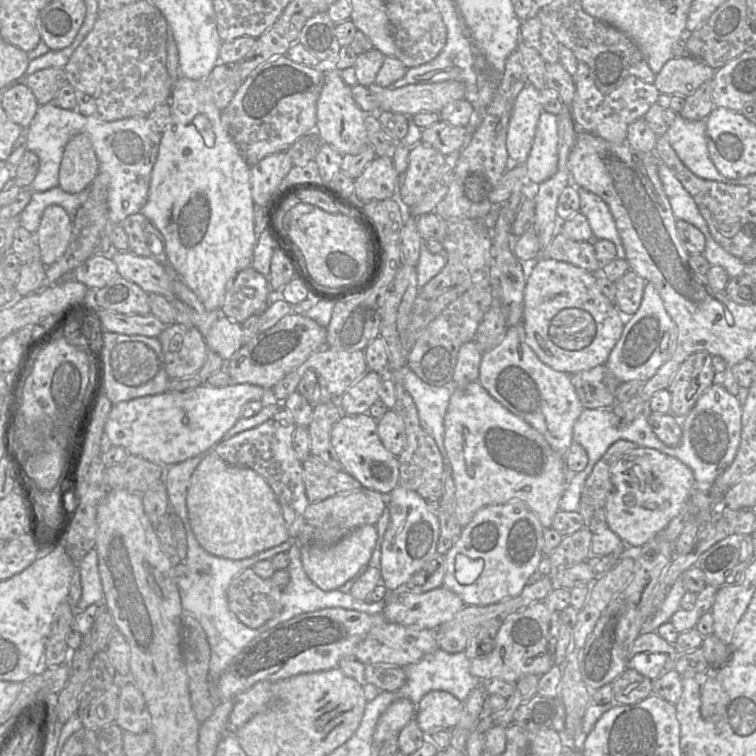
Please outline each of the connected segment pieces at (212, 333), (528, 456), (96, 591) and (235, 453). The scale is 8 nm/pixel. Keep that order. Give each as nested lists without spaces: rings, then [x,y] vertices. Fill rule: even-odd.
[[[224,315],[212,325],[204,337],[207,348],[226,362],[244,345],[241,324]]]
[[[473,381],[466,385],[453,385],[451,388],[452,393],[444,417],[444,446],[451,465],[451,474],[456,488],[455,515],[459,524],[464,528],[472,520],[475,513],[485,506],[506,504],[512,500],[521,500],[535,513],[544,528],[551,528],[553,518],[557,511],[559,511],[559,503],[570,476],[564,456],[555,452],[539,431],[495,400],[478,381]]]
[[[95,548],[77,563],[80,570],[82,594],[78,602],[76,612],[85,611],[91,604],[99,604],[104,601],[104,591],[98,568],[98,554]]]
[[[283,408],[264,423],[221,440],[212,449],[228,464],[251,468],[267,481],[281,505],[291,537],[297,537],[300,533],[304,512],[310,503],[305,492],[303,463],[297,458],[293,448],[296,426],[288,410]]]

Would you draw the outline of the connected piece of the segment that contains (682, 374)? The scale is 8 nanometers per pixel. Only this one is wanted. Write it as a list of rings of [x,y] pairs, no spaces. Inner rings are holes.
[[[698,351],[688,356],[672,377],[667,390],[671,394],[670,411],[677,419],[685,417],[699,397],[713,384],[715,372],[712,367],[712,355]]]

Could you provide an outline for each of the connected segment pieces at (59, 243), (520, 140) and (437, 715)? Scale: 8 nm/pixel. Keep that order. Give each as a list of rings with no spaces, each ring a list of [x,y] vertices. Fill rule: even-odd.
[[[60,205],[48,206],[36,232],[40,260],[48,267],[66,251],[72,232],[72,217]]]
[[[526,82],[515,99],[507,128],[506,148],[511,163],[525,164],[542,111],[539,91]]]
[[[433,690],[415,705],[419,728],[429,736],[440,729],[452,729],[462,717],[463,702],[446,691]]]

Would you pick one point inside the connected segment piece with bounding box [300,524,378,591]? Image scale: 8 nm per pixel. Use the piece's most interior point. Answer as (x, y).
(328, 567)

